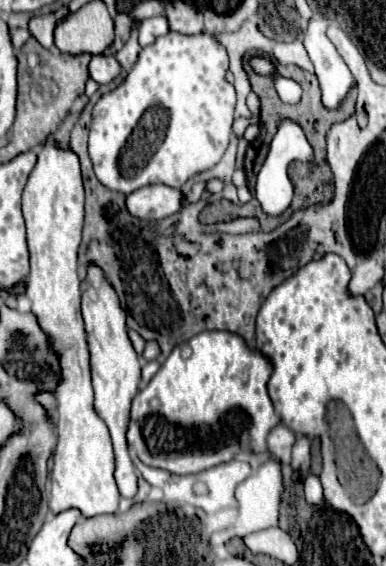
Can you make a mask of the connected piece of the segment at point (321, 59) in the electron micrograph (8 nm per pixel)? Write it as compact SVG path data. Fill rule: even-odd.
M310 19L304 29L304 47L310 55L314 73L322 87L324 107L338 109L354 85L354 75L340 59L336 47L328 41L324 31L326 21Z

